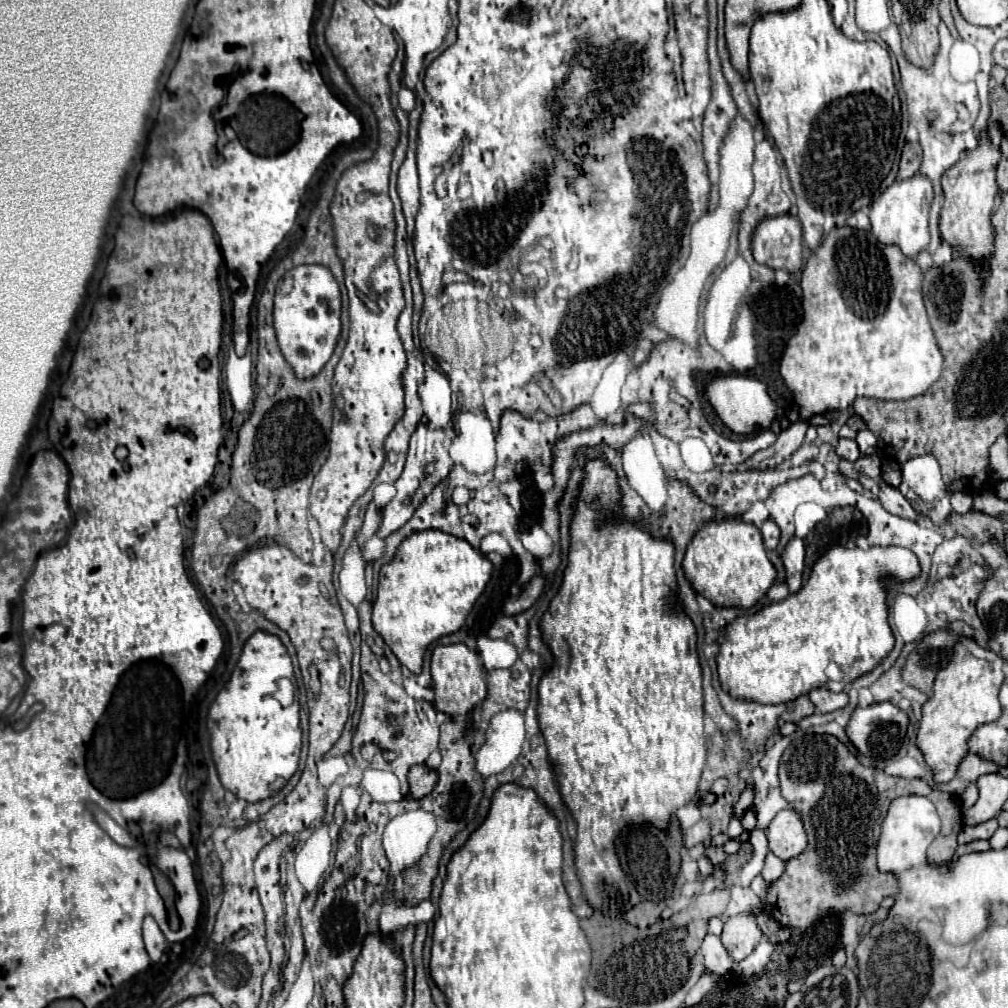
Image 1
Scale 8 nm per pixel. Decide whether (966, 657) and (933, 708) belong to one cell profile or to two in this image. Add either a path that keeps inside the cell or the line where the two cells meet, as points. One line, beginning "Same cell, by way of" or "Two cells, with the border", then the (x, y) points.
Same cell, by way of (950, 679)

